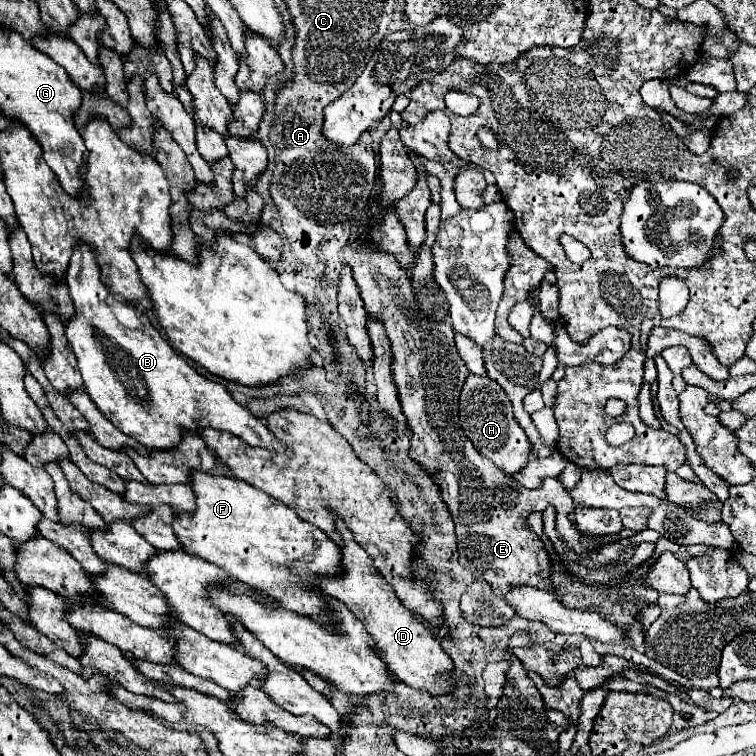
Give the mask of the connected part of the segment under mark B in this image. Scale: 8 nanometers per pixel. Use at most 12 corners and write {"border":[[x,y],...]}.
{"border":[[75,246],[63,320],[85,392],[147,448],[213,426],[277,438],[151,326],[109,306]]}

